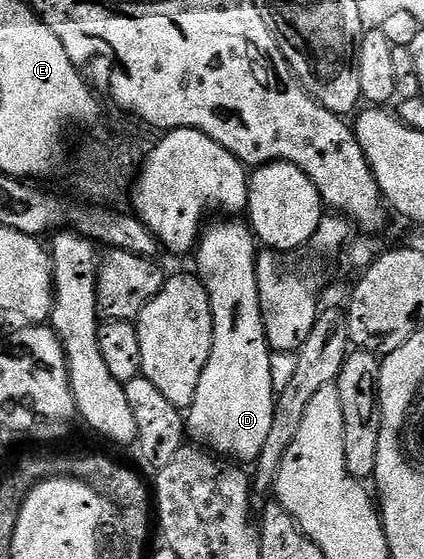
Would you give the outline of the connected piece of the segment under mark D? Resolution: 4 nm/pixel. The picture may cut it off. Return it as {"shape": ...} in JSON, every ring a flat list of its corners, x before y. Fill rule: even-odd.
{"shape":[[210,221,202,229,195,247,195,273,208,292,211,304,213,347,207,368,203,368,203,376,199,376,195,400,187,411,187,434,198,447,226,460,253,464,259,452,263,452,263,444,267,444,275,409,271,376,273,354,263,324,257,283,259,246,244,221,221,221,225,222]]}

